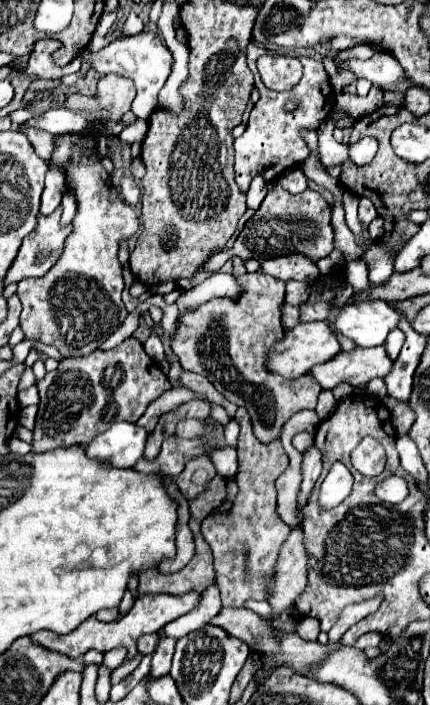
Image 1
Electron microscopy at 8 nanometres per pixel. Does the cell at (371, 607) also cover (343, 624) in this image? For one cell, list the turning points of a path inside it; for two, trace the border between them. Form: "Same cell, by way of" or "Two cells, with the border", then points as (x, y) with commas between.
Same cell, by way of (356, 611)

